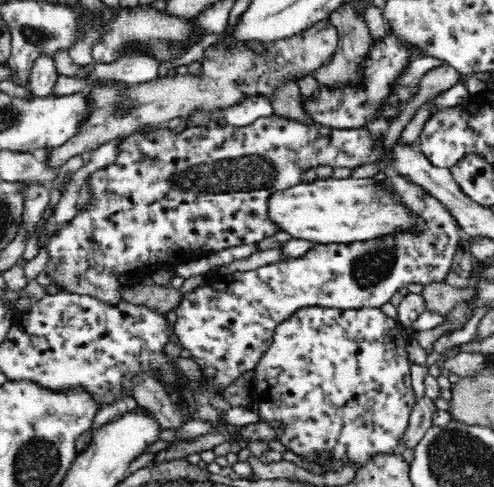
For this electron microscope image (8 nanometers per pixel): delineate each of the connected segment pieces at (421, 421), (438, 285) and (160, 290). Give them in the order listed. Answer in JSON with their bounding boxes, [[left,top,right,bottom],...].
[[394,395,436,455],[422,281,476,317],[122,284,184,314]]

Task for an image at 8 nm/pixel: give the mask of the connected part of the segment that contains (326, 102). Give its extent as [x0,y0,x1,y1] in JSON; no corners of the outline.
[304,32,415,129]

